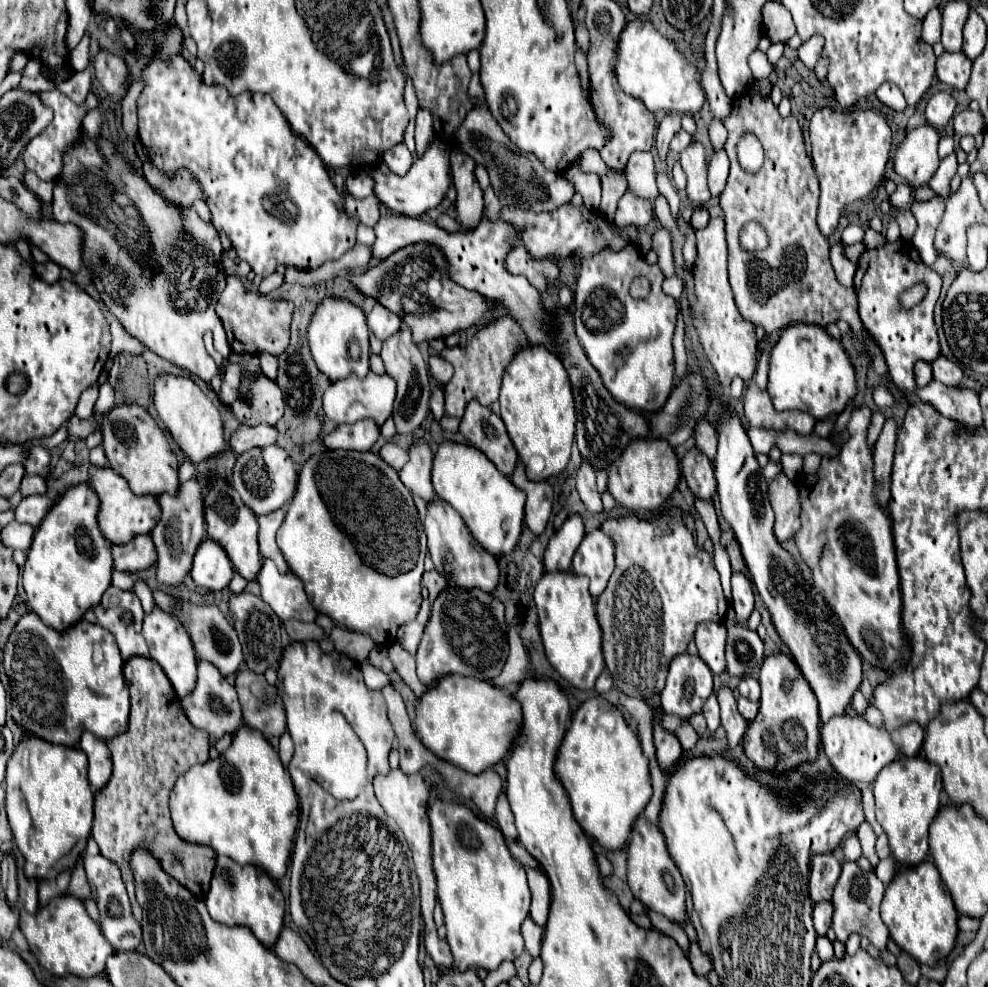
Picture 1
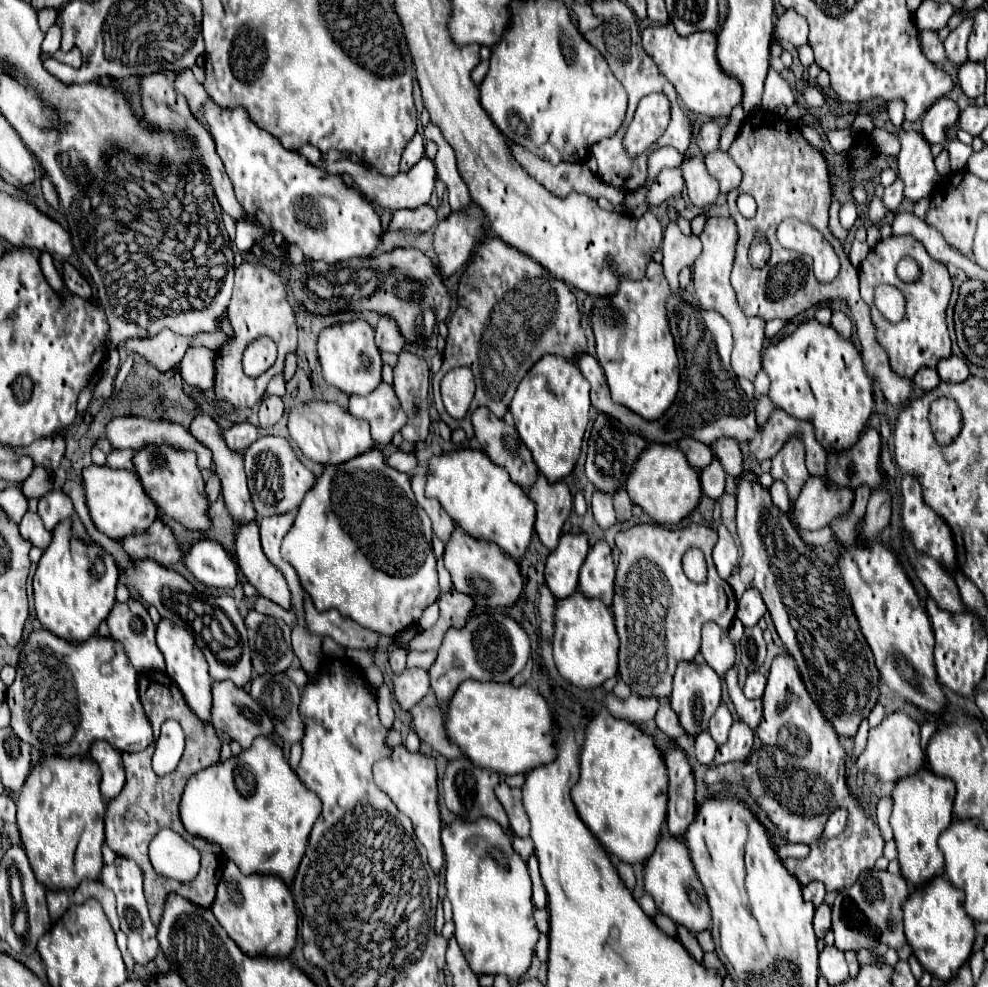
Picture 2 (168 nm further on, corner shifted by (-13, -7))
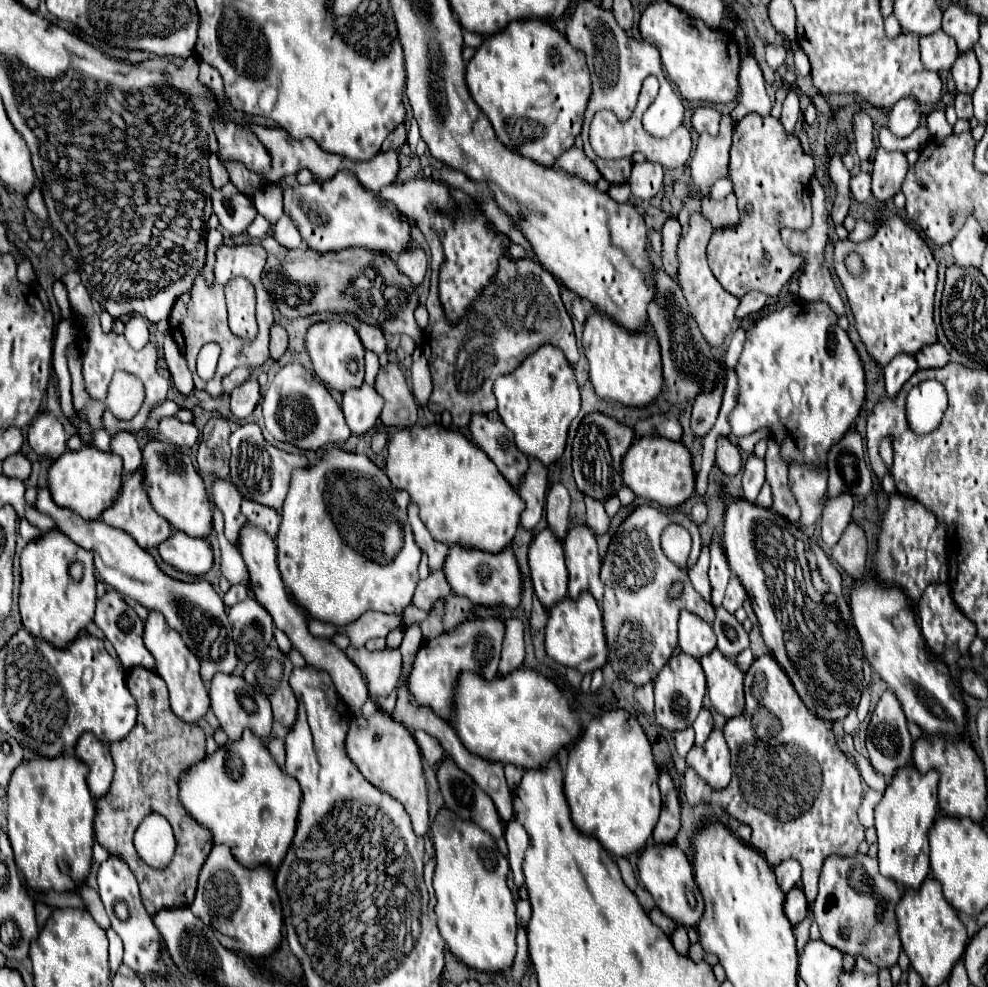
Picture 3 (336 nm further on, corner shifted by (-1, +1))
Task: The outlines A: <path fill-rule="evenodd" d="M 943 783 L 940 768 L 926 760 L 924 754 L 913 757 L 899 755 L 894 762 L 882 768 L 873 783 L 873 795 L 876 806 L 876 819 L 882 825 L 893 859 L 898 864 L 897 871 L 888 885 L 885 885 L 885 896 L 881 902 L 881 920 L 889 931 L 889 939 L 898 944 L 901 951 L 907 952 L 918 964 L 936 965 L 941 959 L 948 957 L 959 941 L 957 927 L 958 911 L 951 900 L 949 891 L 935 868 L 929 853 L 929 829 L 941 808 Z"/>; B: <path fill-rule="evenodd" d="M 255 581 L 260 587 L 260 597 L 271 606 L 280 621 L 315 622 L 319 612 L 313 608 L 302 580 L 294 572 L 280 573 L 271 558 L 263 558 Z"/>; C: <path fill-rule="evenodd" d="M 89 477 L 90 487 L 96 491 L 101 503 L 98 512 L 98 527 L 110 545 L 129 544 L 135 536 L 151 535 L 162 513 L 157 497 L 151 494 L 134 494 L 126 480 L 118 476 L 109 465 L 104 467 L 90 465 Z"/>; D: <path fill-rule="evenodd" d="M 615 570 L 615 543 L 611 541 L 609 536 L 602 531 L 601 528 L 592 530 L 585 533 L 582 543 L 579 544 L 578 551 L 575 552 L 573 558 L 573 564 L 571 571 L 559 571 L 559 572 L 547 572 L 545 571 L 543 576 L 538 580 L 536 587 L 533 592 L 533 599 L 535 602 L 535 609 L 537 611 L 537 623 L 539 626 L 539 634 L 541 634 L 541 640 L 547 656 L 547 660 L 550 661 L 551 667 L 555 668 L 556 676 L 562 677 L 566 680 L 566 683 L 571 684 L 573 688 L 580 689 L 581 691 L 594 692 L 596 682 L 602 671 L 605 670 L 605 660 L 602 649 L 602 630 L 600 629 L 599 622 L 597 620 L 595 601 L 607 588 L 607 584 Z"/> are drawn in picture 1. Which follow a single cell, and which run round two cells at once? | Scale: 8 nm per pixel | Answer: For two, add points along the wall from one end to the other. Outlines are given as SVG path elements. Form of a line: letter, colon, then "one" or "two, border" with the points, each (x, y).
A: two, border (928, 857), (915, 866), (898, 865)
B: one
C: one
D: two, border (571, 571), (586, 577), (589, 593), (595, 600)

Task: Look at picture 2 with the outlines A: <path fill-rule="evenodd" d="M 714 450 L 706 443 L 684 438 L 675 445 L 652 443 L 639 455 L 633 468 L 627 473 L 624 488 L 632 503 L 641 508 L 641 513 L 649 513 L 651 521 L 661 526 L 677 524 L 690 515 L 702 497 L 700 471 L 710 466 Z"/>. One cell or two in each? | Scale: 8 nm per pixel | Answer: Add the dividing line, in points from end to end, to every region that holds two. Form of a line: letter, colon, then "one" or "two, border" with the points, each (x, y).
A: two, border (676, 444), (686, 460), (699, 471)

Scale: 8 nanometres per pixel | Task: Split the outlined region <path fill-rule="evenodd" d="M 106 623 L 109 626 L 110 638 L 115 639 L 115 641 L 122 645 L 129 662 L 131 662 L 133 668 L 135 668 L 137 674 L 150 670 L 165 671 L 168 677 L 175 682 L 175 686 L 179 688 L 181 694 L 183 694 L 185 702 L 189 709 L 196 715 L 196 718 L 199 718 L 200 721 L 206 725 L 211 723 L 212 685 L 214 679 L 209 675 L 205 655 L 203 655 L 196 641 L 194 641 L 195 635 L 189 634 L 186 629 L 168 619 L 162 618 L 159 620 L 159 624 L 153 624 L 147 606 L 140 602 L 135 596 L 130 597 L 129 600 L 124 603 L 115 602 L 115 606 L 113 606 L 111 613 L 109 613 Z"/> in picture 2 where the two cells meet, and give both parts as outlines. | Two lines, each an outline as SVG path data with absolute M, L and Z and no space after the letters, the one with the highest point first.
M132 596L127 602L115 602L111 613L109 613L106 623L109 626L110 638L119 642L127 658L137 674L144 671L165 671L163 654L156 645L156 624L149 615L148 608L137 597Z
M162 618L159 620L159 624L156 624L156 645L163 654L166 674L175 682L175 686L183 694L185 702L196 715L196 718L208 725L212 721L212 685L214 679L209 675L205 655L194 638L195 635L189 634L186 629L171 622L171 620Z

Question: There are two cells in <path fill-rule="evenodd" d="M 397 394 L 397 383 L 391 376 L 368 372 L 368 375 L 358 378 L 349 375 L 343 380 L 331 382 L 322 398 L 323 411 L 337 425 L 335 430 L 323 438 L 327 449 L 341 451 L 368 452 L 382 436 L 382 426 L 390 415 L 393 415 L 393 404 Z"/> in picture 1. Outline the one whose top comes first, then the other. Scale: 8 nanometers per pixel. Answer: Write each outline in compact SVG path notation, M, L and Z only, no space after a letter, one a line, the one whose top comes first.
M368 372L368 375L358 378L349 375L343 380L331 382L322 398L323 411L336 425L354 424L364 418L371 418L375 424L382 426L390 415L393 415L393 404L397 394L397 383L391 376Z
M364 418L360 421L355 421L354 424L337 425L333 432L323 438L323 444L327 449L368 452L372 450L372 446L378 442L381 436L380 426L375 424L375 421L371 420L371 418Z

